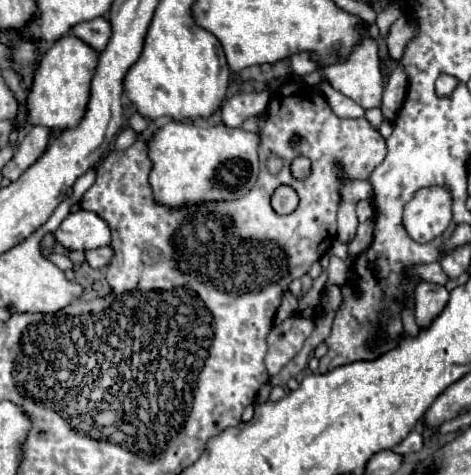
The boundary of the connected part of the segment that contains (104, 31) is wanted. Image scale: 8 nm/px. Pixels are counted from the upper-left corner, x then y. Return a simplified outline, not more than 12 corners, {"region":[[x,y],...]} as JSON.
{"region":[[104,17],[78,23],[72,33],[102,51],[110,39]]}

